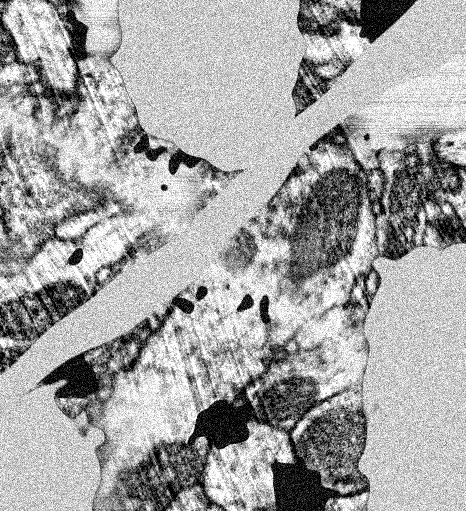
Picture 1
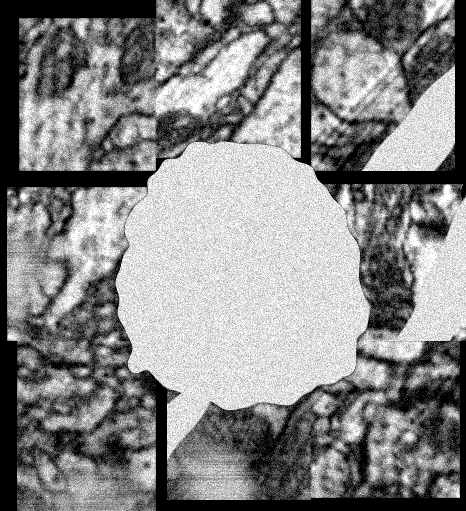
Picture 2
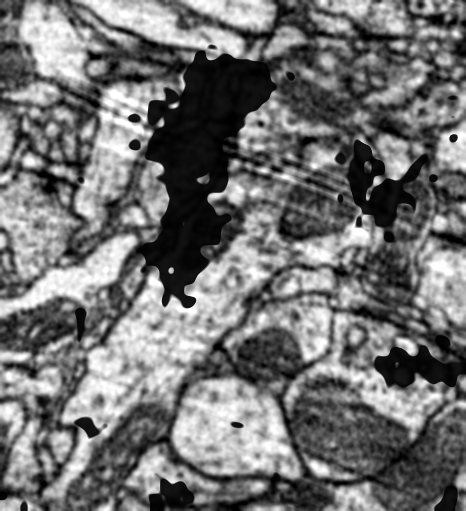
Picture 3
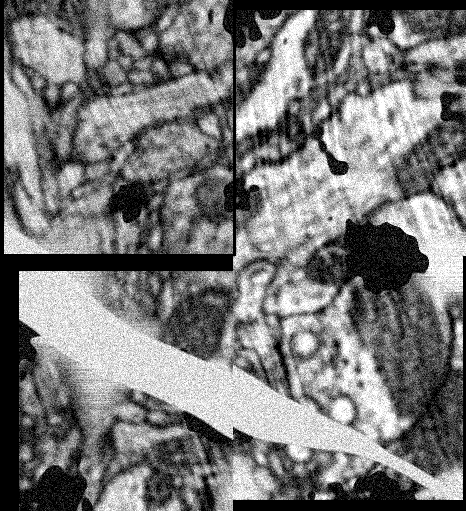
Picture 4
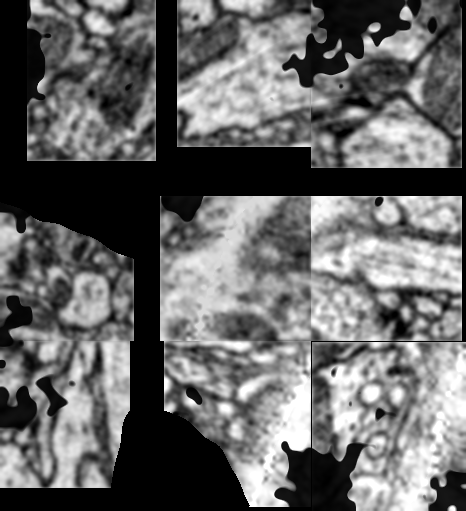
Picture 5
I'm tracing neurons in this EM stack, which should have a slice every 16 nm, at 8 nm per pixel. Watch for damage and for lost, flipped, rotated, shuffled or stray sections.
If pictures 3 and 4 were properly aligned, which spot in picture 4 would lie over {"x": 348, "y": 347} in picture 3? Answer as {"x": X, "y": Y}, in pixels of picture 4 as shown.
{"x": 316, "y": 333}

